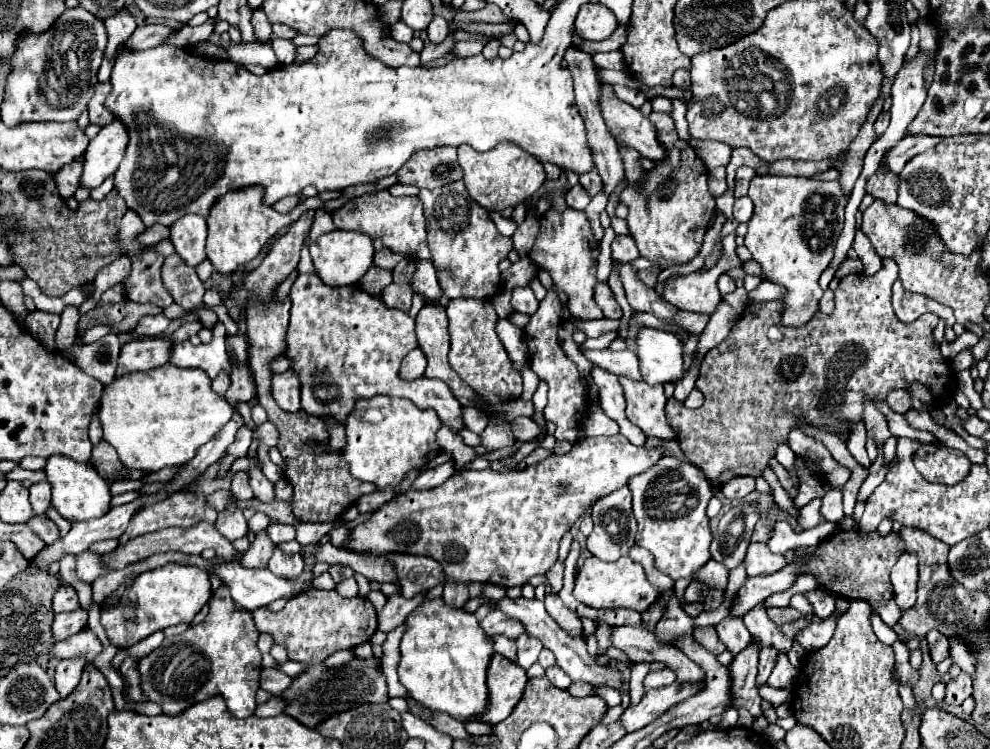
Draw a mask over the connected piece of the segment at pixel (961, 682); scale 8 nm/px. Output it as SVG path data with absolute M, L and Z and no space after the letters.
M961 673L959 677L951 679L947 685L945 685L945 703L947 705L961 705L967 697L971 697L971 679L969 675Z

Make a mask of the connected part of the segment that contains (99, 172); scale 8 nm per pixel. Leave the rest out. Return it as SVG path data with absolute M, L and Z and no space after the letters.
M121 119L103 127L89 143L89 151L85 151L81 185L93 189L113 175L125 155L125 143L129 143L129 135L125 135L125 123L121 123Z

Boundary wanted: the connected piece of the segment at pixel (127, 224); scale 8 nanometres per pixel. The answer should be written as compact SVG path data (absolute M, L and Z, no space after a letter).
M127 209L127 213L125 213L123 219L121 219L121 235L119 235L125 255L133 257L133 255L143 247L143 245L137 243L137 235L139 235L143 229L145 229L145 225L143 225L141 217L139 217L133 209Z

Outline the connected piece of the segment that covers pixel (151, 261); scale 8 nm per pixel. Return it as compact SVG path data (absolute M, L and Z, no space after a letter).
M143 253L139 259L133 259L131 275L127 277L127 297L137 303L155 303L157 307L169 307L173 303L171 295L161 283L161 269L163 255L157 253Z

